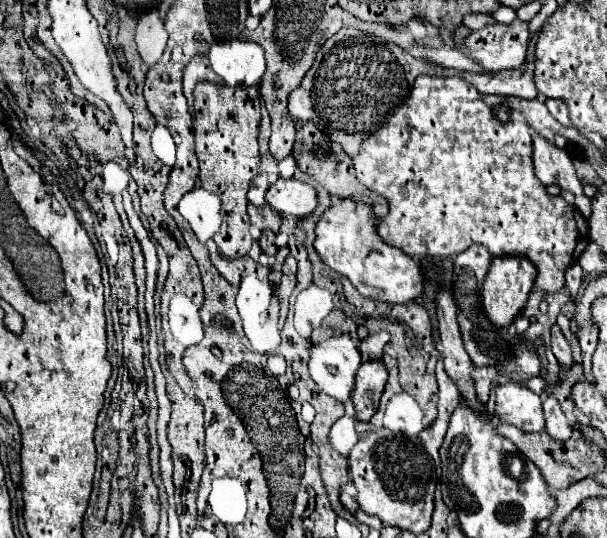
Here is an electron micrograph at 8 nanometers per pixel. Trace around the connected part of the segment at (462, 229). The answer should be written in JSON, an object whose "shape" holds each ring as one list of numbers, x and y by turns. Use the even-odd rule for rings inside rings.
{"shape":[[419,76,413,84,411,94,405,98,405,102,399,108,395,108,395,112,387,118,387,122,379,130,371,132,371,136,361,142,359,154,353,158,353,162,355,162,359,182,365,184,367,188,371,188,373,192,381,194,389,202,389,216,381,218,377,224,379,236,383,240,387,240,387,244,401,248,407,254,423,254,423,256,457,256,459,252,467,250,473,244,485,246,491,252,491,256,509,256,509,254,527,256,537,266,537,272,539,272,537,280,535,280,535,290,543,290,547,294,553,294,565,286,565,270,571,264,575,264,577,258,581,256,581,252,587,248,589,226,587,226,587,220,581,216,581,212,575,206,567,204,561,196,549,196,547,194,545,186,539,182,539,178,533,172,531,152,533,152,533,140,531,140,529,126,523,120,521,122,509,120,507,124,499,124,499,120,495,120,493,108,483,102,483,98,475,86,467,84,459,76,449,76,449,78]]}

